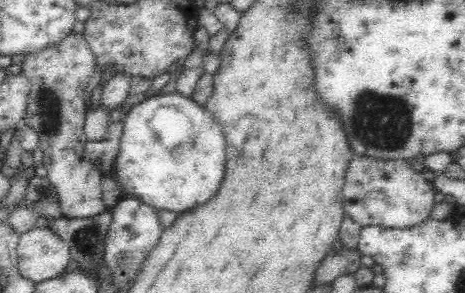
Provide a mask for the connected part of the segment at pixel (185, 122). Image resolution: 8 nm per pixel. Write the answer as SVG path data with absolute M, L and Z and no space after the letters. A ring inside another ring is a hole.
M177 93L147 95L127 112L120 140L120 151L115 159L116 182L126 196L132 196L156 211L180 216L194 211L218 194L226 170L224 134L191 97ZM194 136L196 140L202 138L202 148L172 148L176 142L192 142Z

